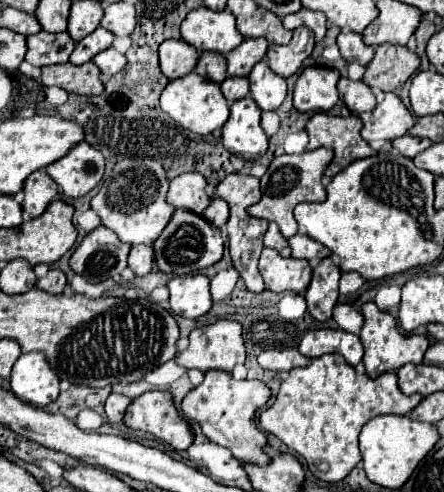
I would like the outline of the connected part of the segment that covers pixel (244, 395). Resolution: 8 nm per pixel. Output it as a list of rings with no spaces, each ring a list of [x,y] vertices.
[[[205,372],[205,380],[193,388],[181,402],[181,410],[189,420],[199,422],[203,434],[225,446],[241,462],[249,464],[267,464],[271,456],[265,452],[267,436],[255,426],[255,412],[267,404],[271,390],[261,380],[235,380],[227,372]]]

